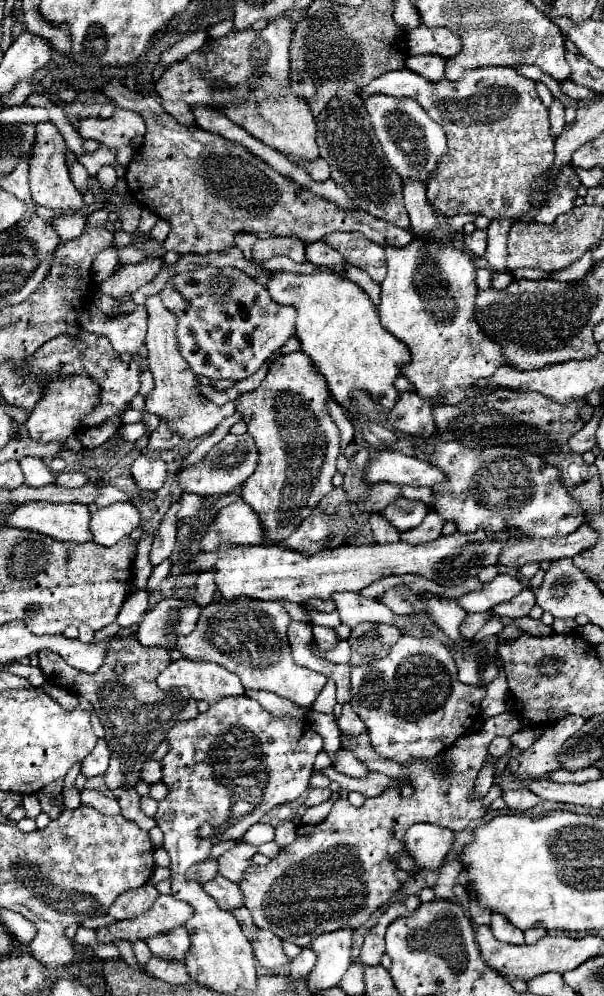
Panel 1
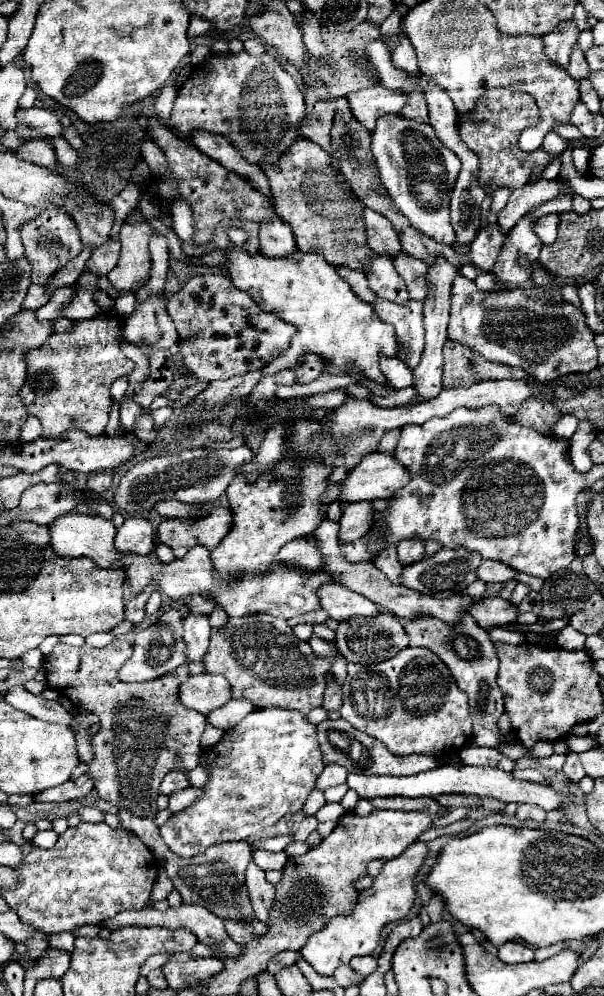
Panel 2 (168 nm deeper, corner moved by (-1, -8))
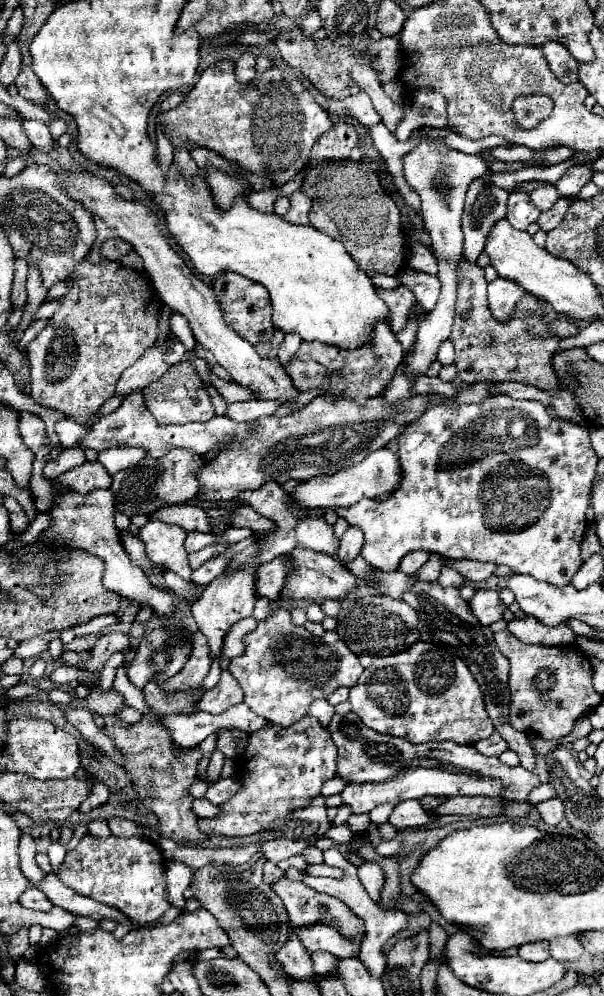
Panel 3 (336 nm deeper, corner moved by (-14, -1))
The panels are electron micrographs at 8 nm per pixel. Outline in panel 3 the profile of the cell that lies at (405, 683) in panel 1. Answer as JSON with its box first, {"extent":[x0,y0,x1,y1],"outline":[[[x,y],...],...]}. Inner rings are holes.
{"extent":[349,640,495,744],"outline":[[[417,640],[401,654],[373,658],[371,668],[351,688],[349,702],[365,726],[411,742],[453,740],[457,744],[475,744],[495,730],[485,712],[485,696],[467,664],[453,652],[439,650],[423,640]]]}

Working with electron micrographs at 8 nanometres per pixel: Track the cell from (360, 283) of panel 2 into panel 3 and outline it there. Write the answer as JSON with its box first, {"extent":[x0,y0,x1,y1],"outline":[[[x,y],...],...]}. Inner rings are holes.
{"extent":[377,286,415,332],"outline":[[[407,286],[395,290],[377,290],[381,300],[389,306],[389,326],[393,332],[401,332],[407,324],[407,316],[415,304],[415,296]]]}

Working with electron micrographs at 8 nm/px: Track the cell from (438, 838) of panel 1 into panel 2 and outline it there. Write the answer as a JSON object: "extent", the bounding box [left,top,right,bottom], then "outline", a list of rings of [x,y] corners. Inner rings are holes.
{"extent":[302,841,428,977],"outline":[[[414,841],[402,855],[390,859],[382,873],[374,879],[374,885],[370,889],[360,891],[358,903],[348,917],[334,917],[320,933],[312,935],[308,943],[302,947],[302,957],[316,969],[318,975],[330,977],[334,975],[336,967],[342,963],[350,963],[356,955],[370,955],[380,939],[380,929],[388,921],[404,919],[416,899],[416,885],[414,879],[424,865],[428,855],[428,845],[422,841]]]}

